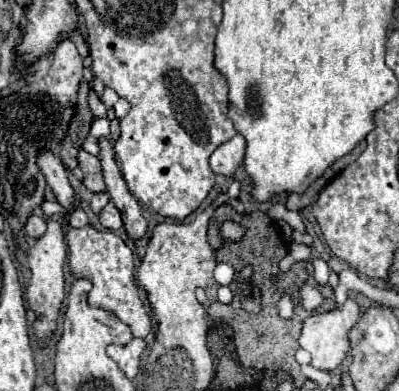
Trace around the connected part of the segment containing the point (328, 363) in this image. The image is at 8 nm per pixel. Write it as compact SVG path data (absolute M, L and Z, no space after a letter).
M347 298L347 302L341 308L333 308L329 312L319 312L305 320L299 344L301 344L301 348L305 348L311 354L311 358L313 358L311 366L315 366L317 370L325 370L325 372L335 372L341 368L341 364L349 352L349 330L357 324L359 316L361 316L361 312L359 312L357 302L353 298Z

